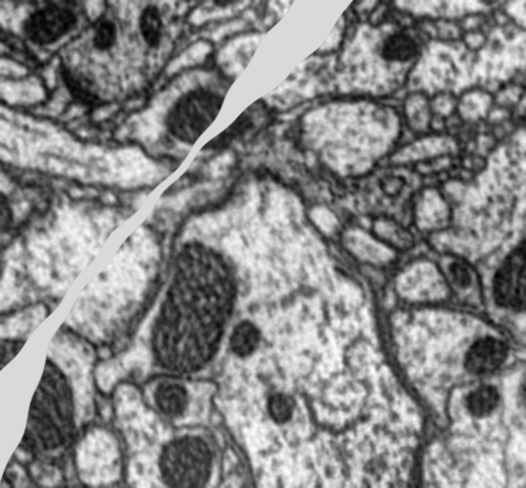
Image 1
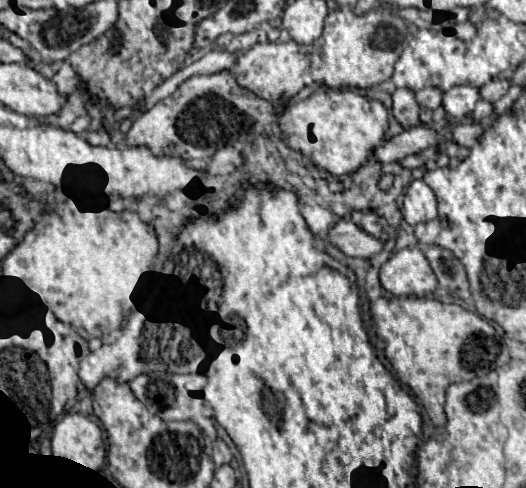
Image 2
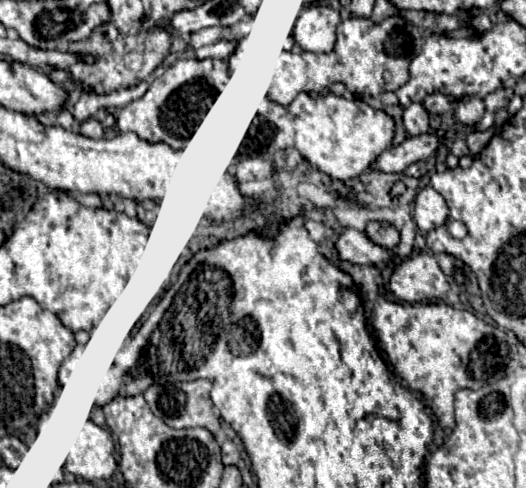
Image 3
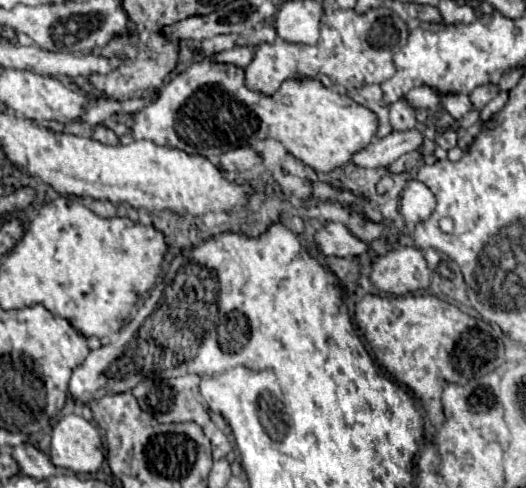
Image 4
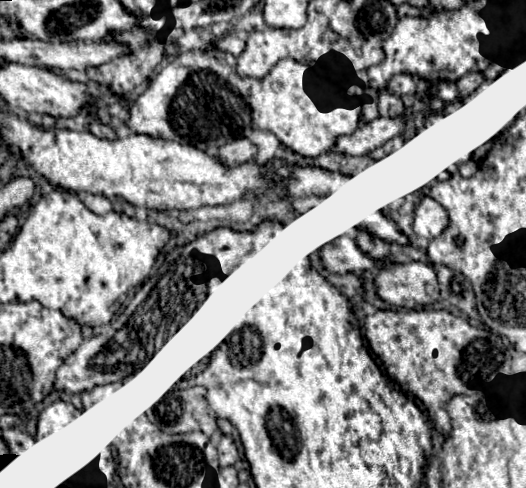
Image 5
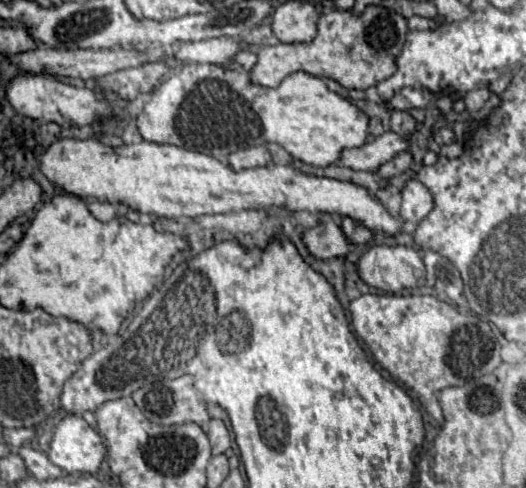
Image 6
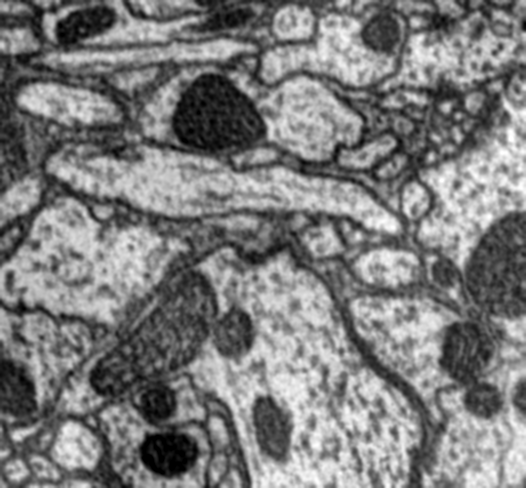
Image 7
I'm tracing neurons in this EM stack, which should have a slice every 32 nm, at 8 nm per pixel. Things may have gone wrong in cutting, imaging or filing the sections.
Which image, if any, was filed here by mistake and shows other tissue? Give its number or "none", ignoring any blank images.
none

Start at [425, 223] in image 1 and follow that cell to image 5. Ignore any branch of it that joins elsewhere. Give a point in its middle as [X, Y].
[430, 218]

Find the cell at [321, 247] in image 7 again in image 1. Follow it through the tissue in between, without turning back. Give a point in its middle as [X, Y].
[365, 245]

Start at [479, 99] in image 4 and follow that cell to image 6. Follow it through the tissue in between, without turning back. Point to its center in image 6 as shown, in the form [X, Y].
[477, 97]

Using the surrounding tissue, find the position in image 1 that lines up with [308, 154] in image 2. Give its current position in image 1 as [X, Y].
[310, 156]

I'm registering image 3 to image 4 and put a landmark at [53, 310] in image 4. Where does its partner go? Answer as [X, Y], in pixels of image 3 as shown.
[41, 304]

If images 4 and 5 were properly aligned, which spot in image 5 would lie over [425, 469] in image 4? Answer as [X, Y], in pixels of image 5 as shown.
[433, 478]

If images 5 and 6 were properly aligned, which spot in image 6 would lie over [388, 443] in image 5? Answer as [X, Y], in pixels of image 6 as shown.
[378, 430]

